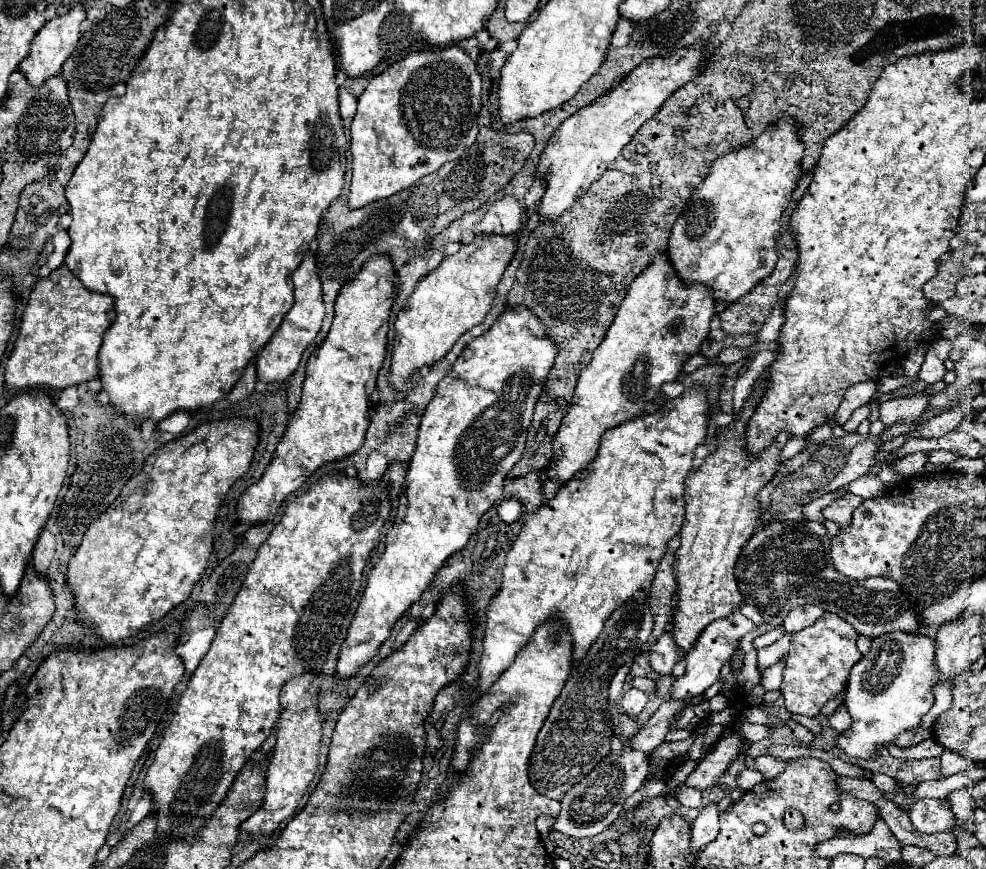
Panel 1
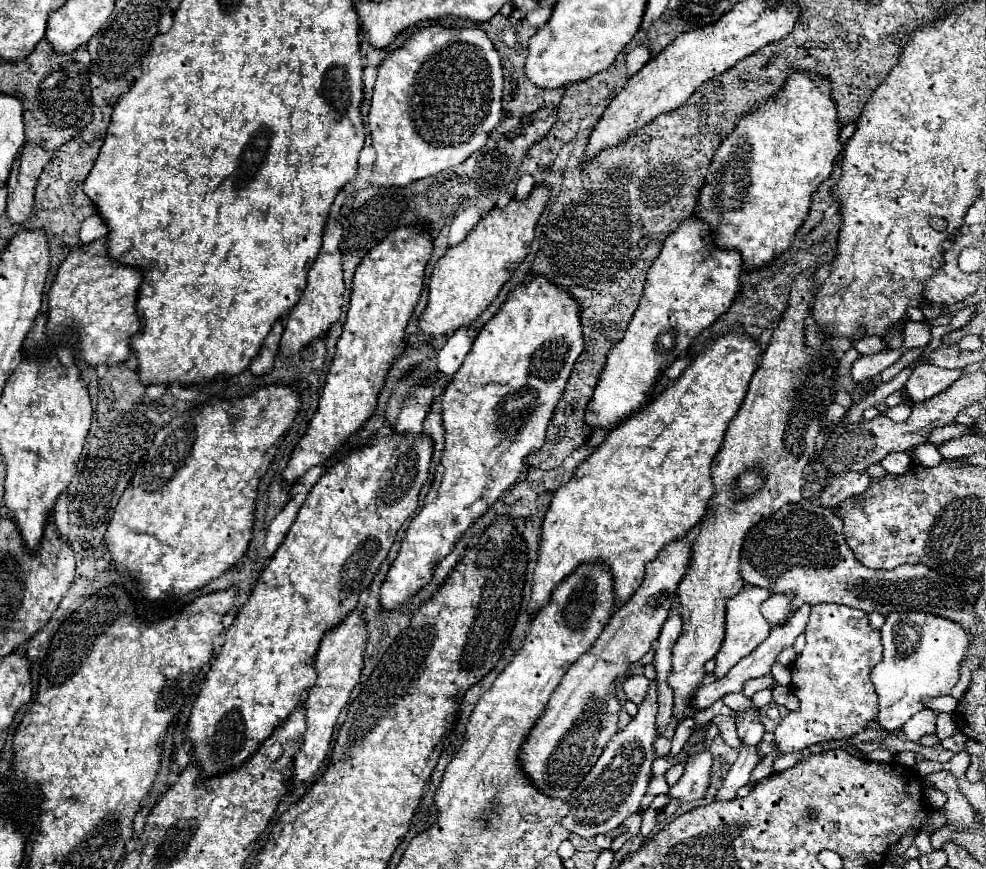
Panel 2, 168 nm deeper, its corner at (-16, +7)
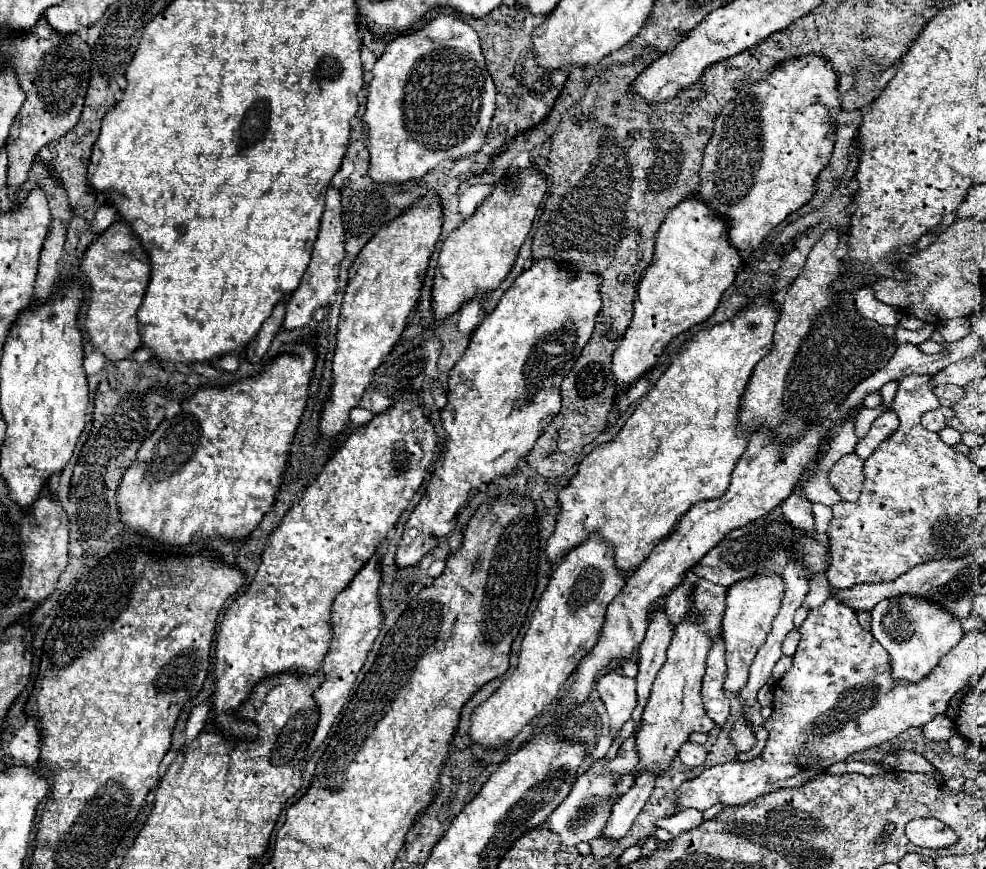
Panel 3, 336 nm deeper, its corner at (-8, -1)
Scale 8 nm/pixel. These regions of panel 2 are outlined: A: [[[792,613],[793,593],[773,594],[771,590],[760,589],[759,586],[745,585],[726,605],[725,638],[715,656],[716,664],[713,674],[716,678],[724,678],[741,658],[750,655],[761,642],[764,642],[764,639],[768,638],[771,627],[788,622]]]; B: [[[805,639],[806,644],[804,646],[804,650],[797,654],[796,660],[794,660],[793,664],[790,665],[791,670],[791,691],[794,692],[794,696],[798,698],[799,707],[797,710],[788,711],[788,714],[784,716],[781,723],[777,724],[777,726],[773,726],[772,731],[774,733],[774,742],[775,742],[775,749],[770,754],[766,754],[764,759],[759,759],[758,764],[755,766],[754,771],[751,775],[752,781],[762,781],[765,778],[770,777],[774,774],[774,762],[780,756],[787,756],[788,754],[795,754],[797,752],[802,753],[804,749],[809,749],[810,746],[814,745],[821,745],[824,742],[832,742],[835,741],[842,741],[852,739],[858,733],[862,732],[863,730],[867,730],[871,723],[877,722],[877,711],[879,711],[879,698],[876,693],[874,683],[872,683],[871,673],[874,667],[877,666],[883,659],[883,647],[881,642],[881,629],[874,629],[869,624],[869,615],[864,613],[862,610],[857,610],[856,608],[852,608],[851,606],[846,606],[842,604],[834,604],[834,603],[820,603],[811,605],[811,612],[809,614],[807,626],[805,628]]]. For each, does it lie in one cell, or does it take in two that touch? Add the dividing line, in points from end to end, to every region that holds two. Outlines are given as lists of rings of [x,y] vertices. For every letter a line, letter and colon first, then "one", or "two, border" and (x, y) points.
A: two, border (773, 595), (770, 595), (759, 608), (761, 615), (770, 627)
B: one

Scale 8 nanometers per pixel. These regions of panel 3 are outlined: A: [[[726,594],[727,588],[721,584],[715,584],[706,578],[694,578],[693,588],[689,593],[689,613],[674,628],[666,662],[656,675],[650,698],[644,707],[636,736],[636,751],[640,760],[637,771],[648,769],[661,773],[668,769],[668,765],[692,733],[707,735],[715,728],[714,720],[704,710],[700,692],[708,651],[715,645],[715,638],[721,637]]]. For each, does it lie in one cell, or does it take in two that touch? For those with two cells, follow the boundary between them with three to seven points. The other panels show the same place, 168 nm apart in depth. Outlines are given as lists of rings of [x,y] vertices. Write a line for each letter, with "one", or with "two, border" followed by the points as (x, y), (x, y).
A: one

